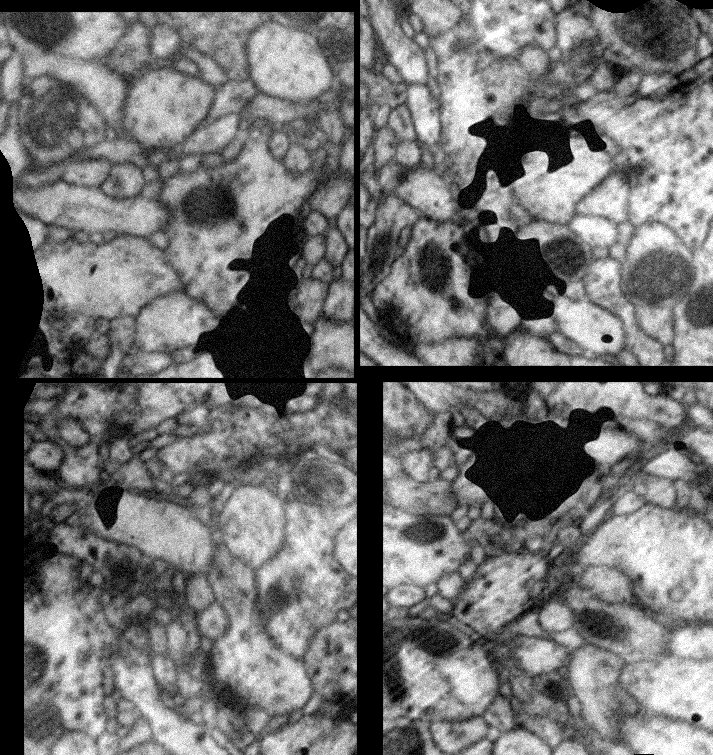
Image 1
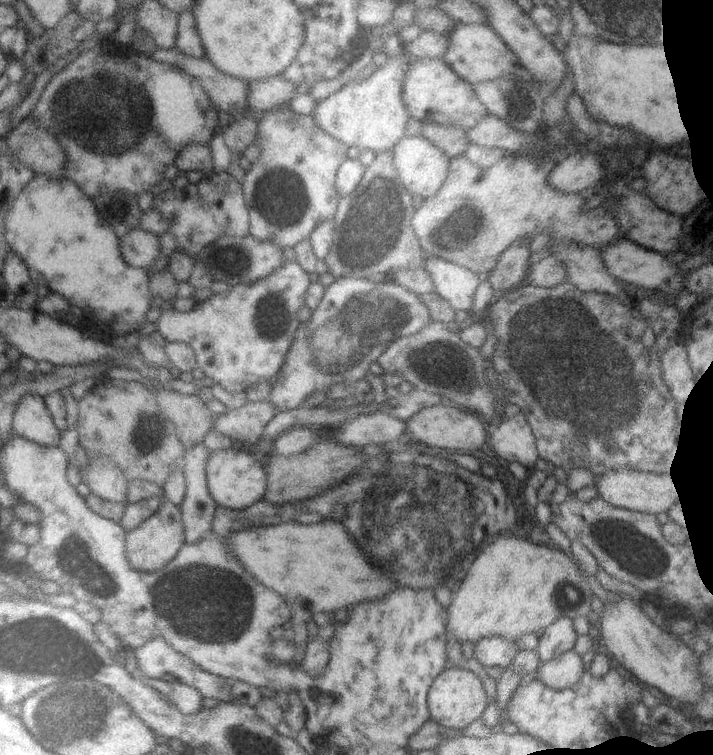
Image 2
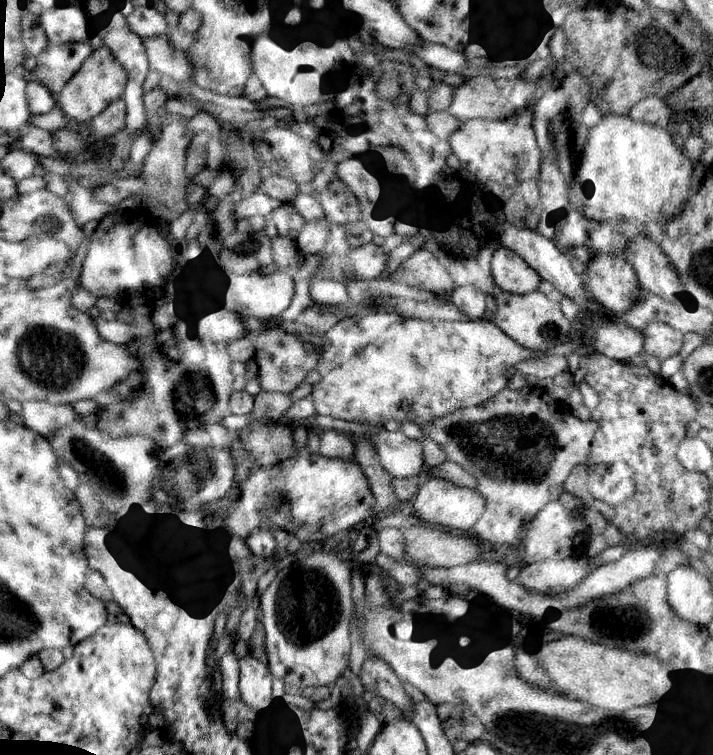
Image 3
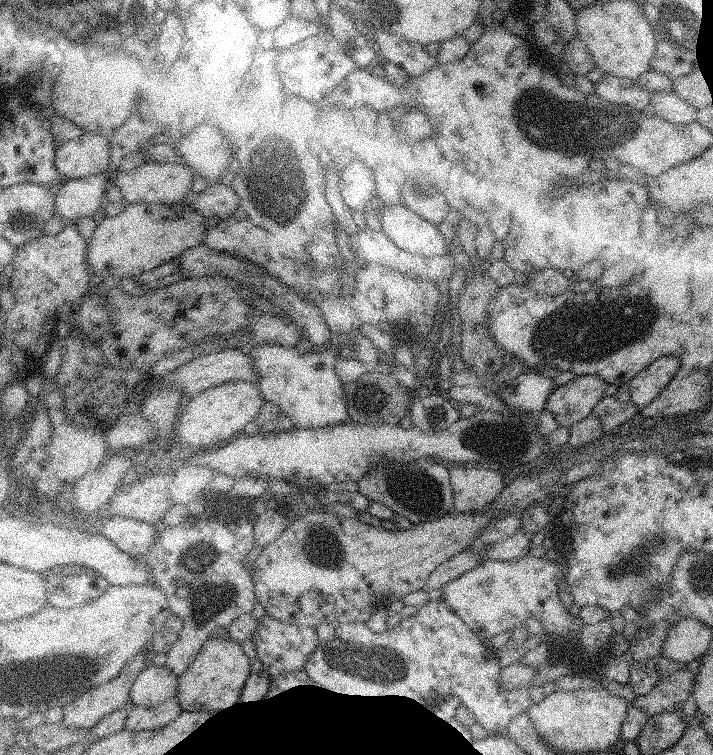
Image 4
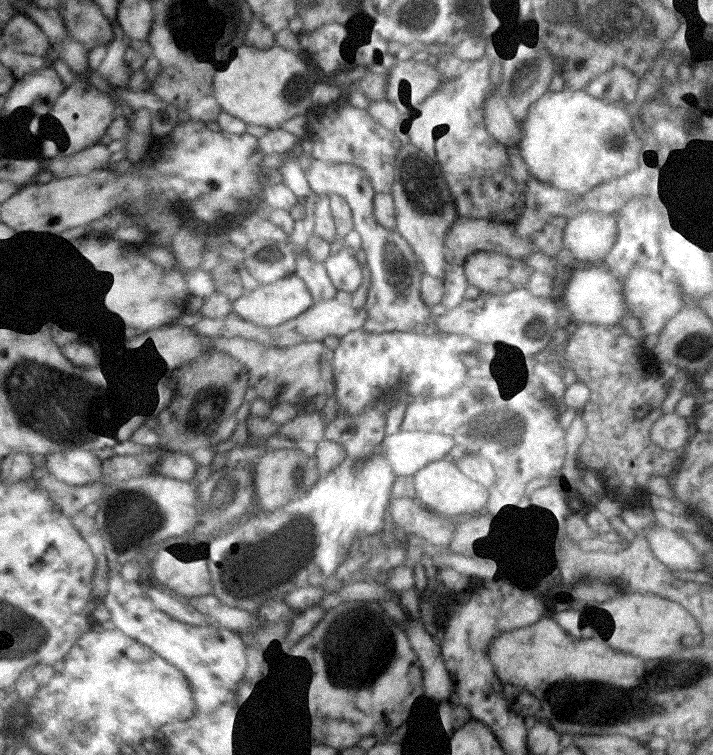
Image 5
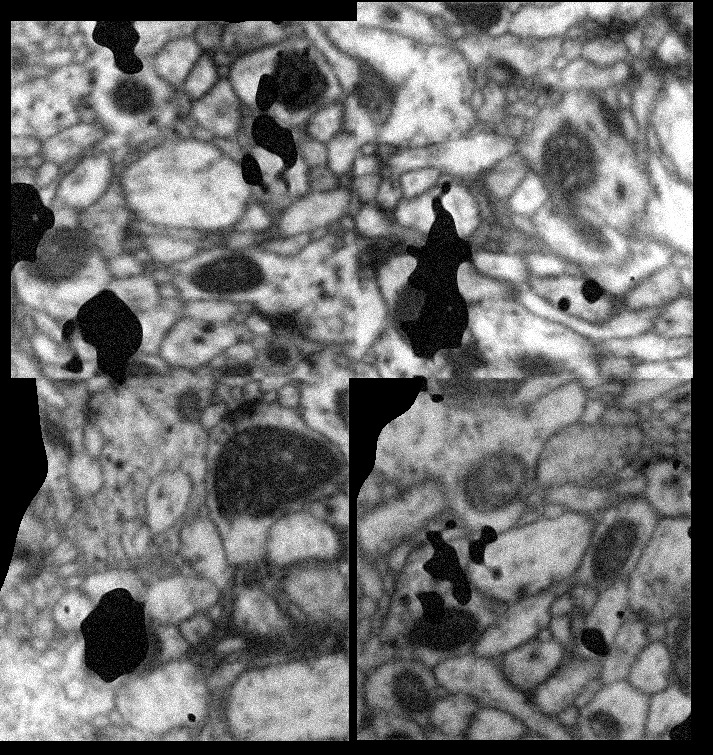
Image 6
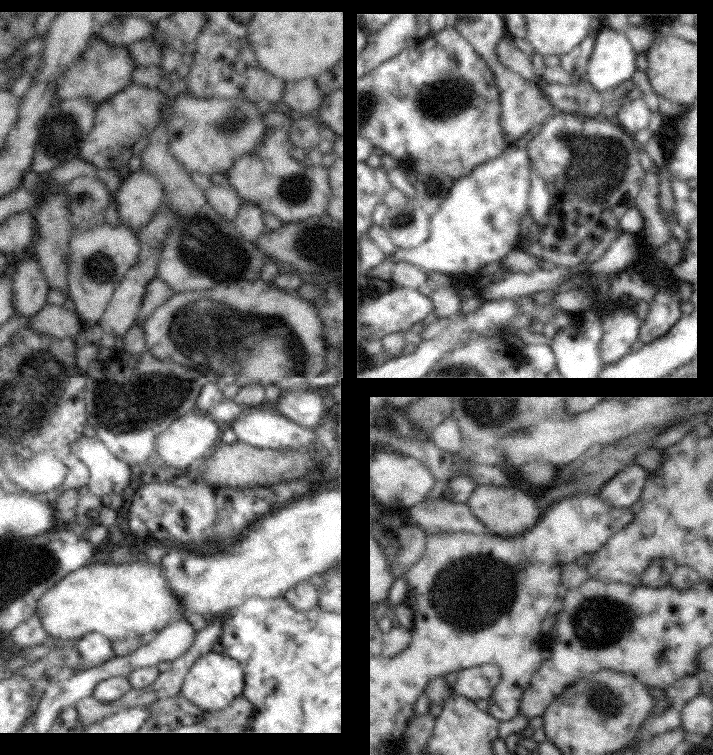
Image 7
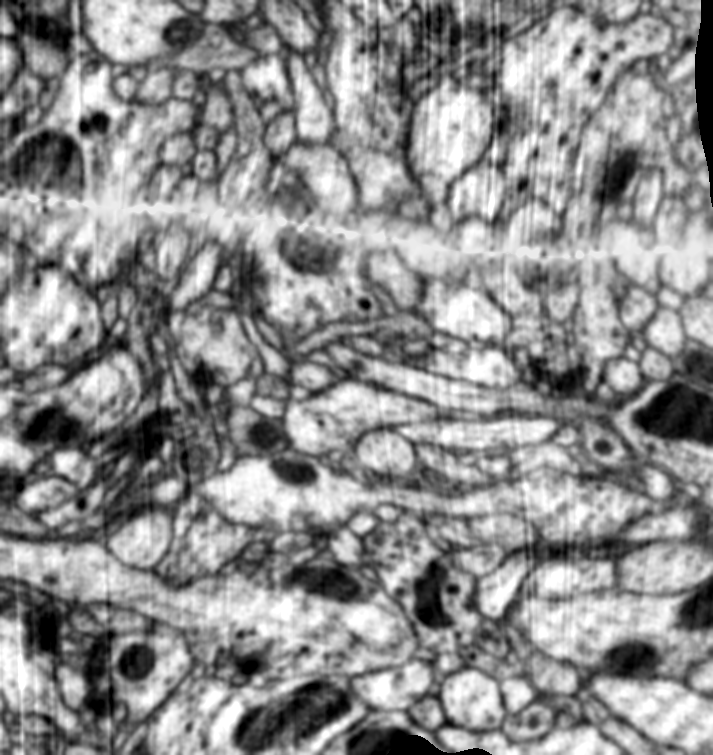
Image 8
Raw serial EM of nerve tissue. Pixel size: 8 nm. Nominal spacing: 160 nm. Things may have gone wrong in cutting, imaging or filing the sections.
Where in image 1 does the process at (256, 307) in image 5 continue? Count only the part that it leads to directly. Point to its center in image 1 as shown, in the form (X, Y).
(341, 299)

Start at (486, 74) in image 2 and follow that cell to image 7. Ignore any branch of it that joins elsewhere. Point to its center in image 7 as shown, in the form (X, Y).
(101, 70)

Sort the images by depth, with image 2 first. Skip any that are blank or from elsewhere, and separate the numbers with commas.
2, 7, 6, 3, 5, 4, 8, 1

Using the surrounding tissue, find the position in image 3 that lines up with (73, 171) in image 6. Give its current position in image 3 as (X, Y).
(416, 85)

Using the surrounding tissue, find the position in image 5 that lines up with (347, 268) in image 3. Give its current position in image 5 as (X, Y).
(347, 278)

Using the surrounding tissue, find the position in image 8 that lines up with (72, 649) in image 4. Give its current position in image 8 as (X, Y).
(584, 633)

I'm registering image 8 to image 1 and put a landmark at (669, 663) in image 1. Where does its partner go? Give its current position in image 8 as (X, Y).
(581, 599)

